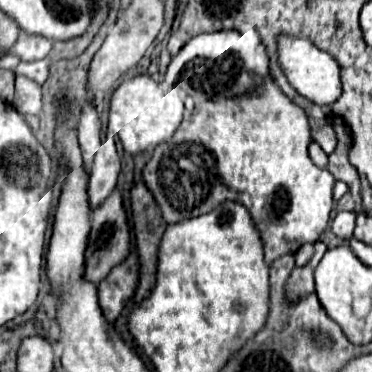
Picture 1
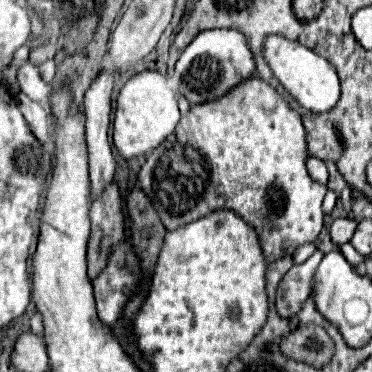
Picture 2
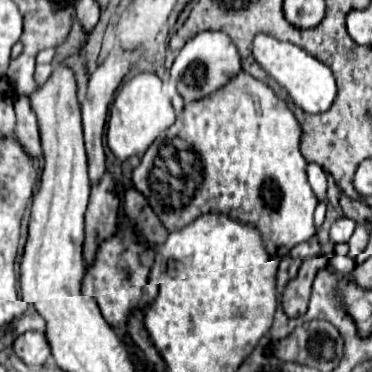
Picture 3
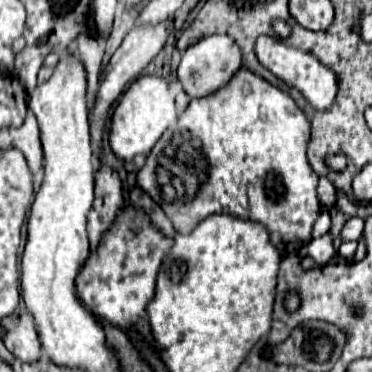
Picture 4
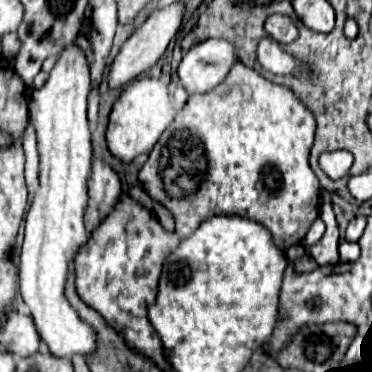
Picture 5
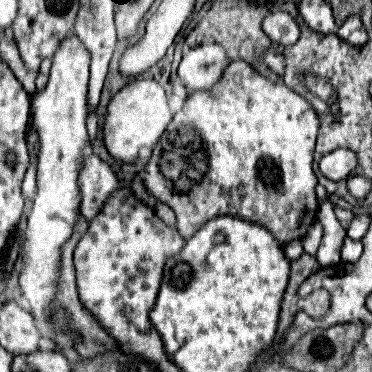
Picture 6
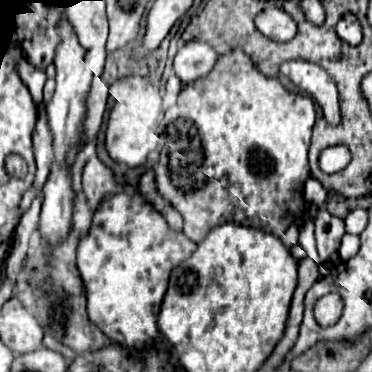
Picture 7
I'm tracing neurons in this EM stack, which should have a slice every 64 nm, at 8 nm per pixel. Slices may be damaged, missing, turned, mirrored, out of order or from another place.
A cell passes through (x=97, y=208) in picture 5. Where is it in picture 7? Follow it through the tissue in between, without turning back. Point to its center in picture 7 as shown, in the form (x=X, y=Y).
(x=99, y=180)

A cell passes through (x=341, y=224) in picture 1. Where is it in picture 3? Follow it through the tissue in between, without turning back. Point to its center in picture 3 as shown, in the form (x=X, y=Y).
(x=342, y=231)

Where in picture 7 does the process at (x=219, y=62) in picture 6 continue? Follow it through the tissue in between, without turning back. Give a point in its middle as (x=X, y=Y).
(x=195, y=60)

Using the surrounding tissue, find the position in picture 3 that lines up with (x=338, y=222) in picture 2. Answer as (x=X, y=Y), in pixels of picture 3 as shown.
(x=333, y=222)

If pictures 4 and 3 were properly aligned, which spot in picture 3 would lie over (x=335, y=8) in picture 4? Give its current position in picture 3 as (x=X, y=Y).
(x=330, y=8)

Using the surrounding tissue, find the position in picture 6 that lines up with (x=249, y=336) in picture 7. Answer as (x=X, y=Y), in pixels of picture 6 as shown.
(x=243, y=332)

